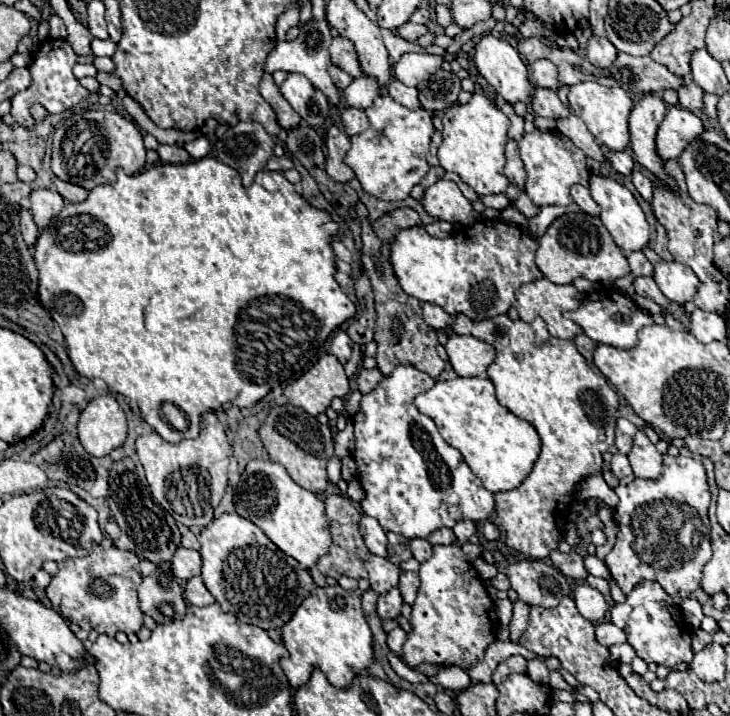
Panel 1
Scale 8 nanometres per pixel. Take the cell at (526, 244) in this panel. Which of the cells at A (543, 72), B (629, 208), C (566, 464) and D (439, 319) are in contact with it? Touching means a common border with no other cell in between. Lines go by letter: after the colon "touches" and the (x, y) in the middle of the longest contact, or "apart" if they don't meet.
A: apart
B: apart
C: touches (481, 320)
D: touches (440, 307)

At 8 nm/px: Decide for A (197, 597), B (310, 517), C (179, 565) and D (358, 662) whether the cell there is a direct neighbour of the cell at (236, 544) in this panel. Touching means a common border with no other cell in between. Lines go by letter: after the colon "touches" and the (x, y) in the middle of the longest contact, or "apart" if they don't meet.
A: touches (207, 588)
B: touches (273, 541)
C: touches (201, 561)
D: touches (298, 607)

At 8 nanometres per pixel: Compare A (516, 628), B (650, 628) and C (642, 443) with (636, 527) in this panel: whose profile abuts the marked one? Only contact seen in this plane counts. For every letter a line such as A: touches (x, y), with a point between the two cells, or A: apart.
A: apart
B: touches (651, 580)
C: touches (658, 477)

